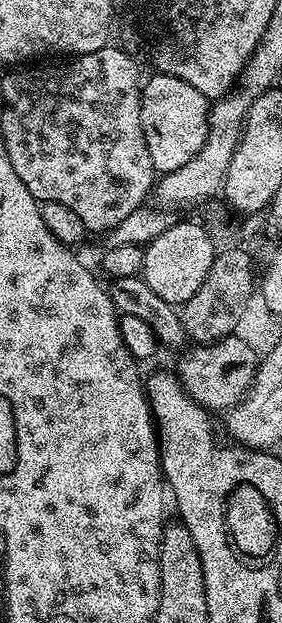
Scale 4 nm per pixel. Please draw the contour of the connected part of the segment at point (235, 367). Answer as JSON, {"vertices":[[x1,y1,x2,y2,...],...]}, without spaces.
{"vertices":[[231,336,218,342,198,344,178,362,176,373,186,394,205,410,227,412,250,393,260,358,243,341]]}

